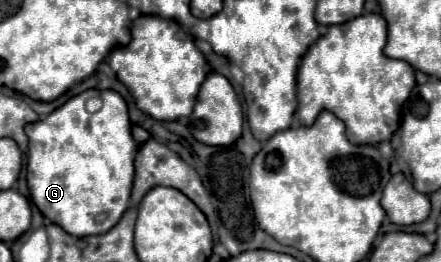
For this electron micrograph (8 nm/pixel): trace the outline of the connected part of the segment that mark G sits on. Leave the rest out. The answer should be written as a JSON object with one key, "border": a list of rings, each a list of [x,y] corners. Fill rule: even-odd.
{"border":[[[85,90],[61,108],[53,110],[45,120],[25,126],[29,139],[27,151],[27,184],[32,203],[45,218],[59,224],[71,236],[105,234],[111,230],[129,206],[133,186],[133,160],[137,142],[131,136],[131,122],[125,100],[113,90]]]}

